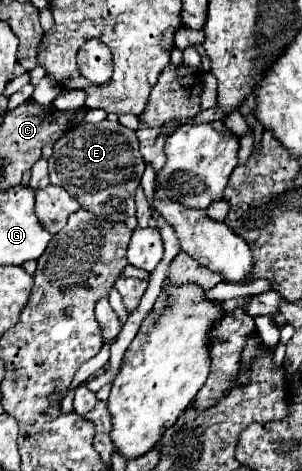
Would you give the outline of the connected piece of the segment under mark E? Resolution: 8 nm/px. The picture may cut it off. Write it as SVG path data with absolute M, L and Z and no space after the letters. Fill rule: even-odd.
M110 120L100 124L78 124L78 128L72 128L54 144L54 154L48 158L50 182L62 186L84 210L110 222L126 220L136 214L134 192L142 180L144 166L134 130Z

